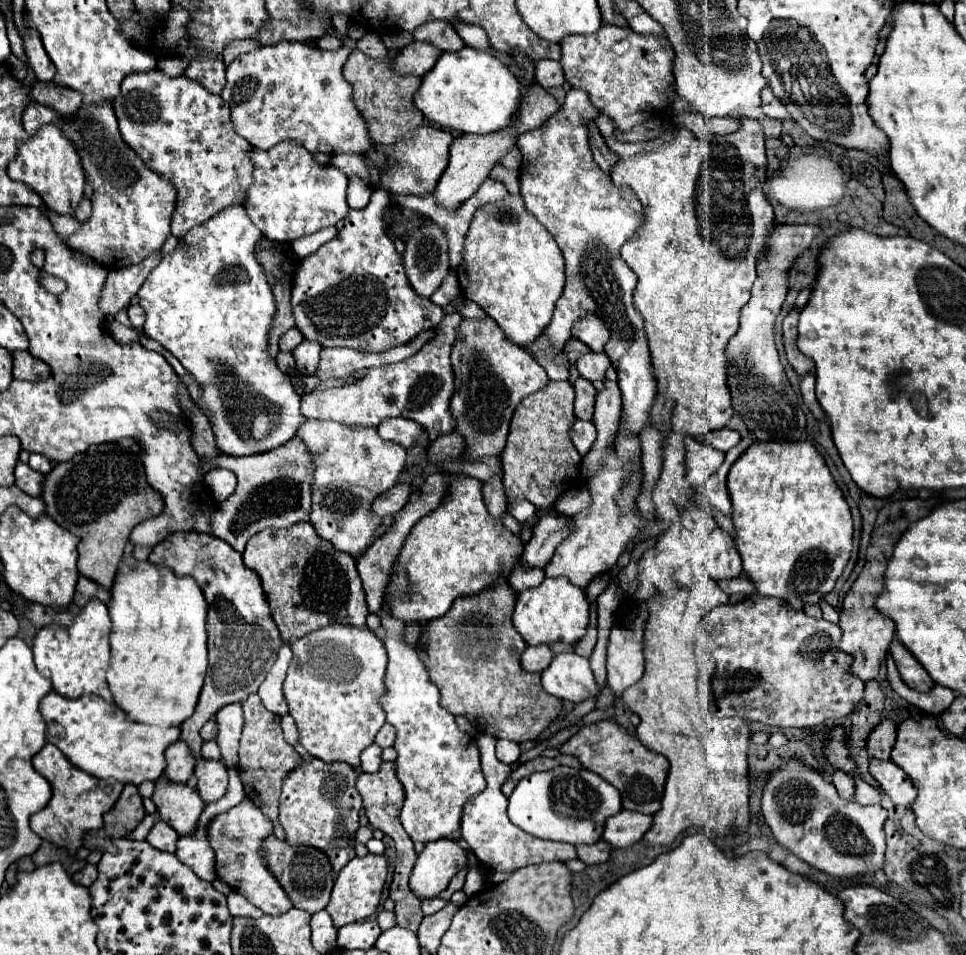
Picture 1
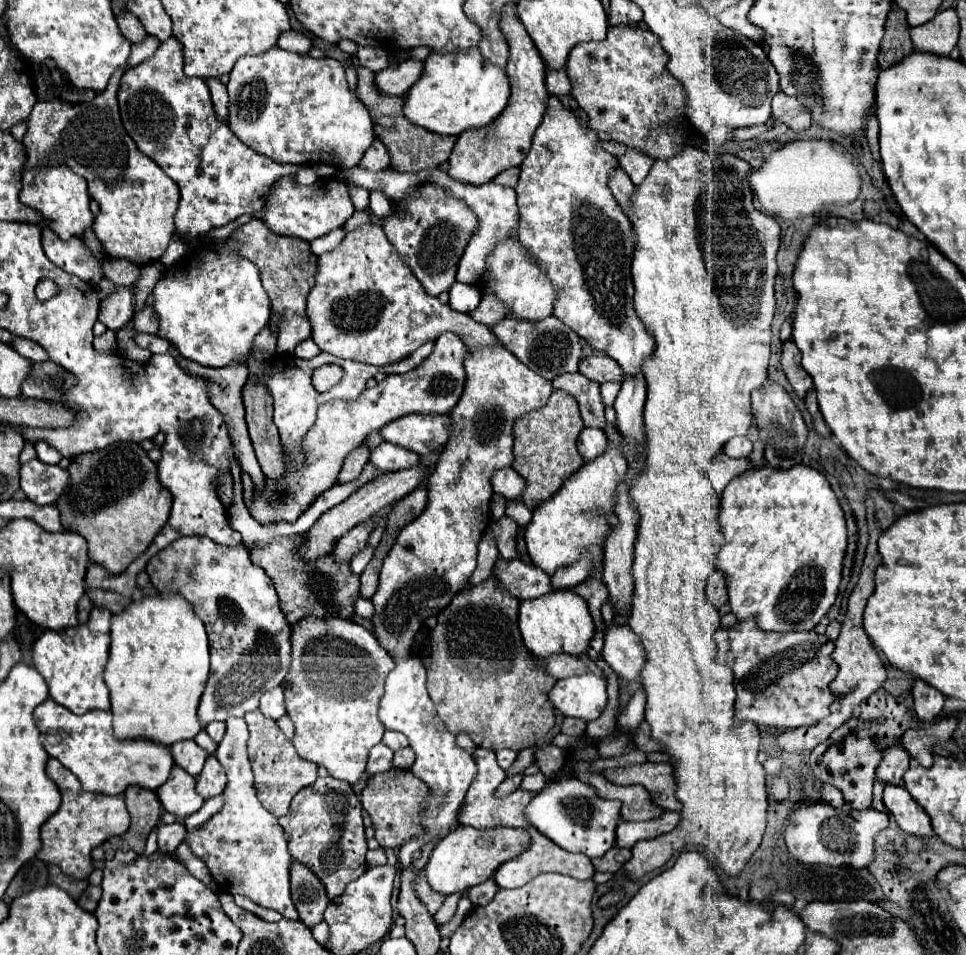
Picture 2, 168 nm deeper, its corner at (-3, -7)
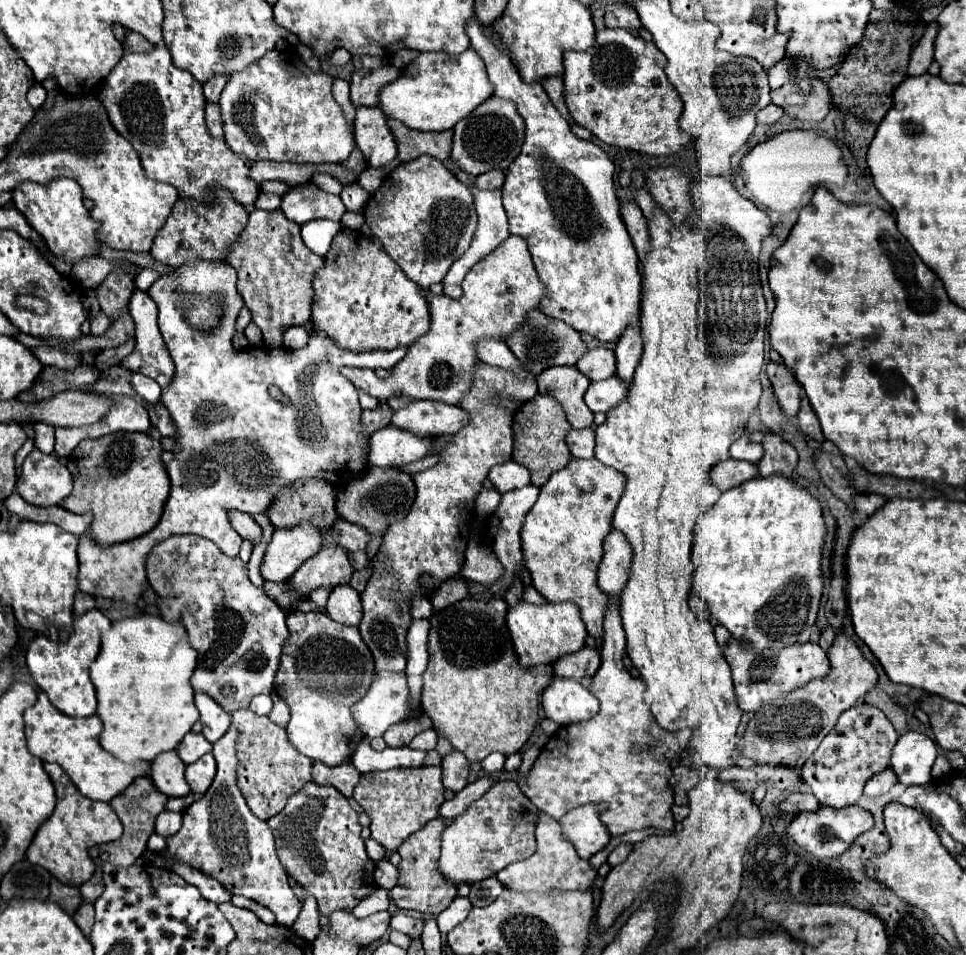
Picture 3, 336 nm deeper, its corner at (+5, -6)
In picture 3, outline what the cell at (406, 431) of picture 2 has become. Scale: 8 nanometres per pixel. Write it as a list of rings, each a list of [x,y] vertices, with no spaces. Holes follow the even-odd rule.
[[[413,401],[411,405],[395,411],[391,423],[421,437],[435,437],[457,433],[469,423],[469,419],[469,413],[459,405],[455,407],[441,401]]]

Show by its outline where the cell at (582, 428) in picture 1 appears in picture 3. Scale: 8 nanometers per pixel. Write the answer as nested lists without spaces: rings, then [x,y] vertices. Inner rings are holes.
[[[571,429],[567,433],[567,447],[573,457],[591,459],[595,449],[595,433],[593,429]]]

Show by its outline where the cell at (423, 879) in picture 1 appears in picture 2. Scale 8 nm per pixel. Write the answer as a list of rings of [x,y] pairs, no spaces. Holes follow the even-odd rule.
[[[467,826],[455,828],[455,834],[447,834],[447,838],[441,838],[425,866],[425,878],[429,886],[439,894],[453,894],[453,892],[465,892],[467,888],[485,882],[493,876],[493,870],[497,870],[503,862],[515,858],[529,846],[529,834],[523,830],[511,830],[511,828],[499,828],[489,830],[487,834],[479,834],[479,830],[467,830]]]

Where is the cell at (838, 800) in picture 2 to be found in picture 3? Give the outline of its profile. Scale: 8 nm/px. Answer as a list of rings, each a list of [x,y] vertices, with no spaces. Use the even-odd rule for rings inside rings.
[[[791,793],[779,803],[779,811],[791,815],[797,815],[801,811],[815,811],[815,809],[819,809],[819,801],[815,799],[813,793]]]

